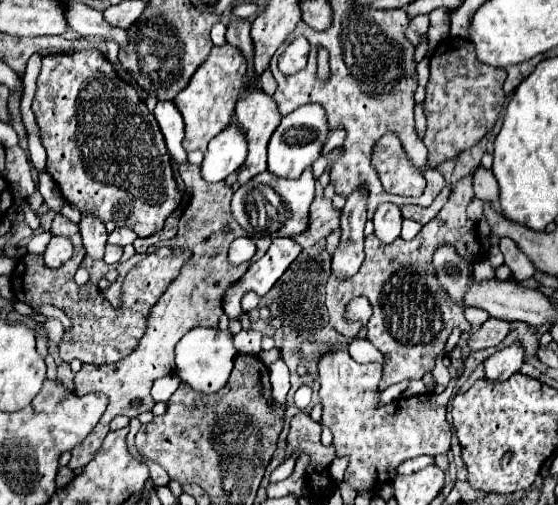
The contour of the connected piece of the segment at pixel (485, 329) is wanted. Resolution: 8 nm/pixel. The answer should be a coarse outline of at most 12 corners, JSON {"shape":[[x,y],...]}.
{"shape":[[489,318],[469,336],[471,350],[497,346],[509,332],[509,322]]}

